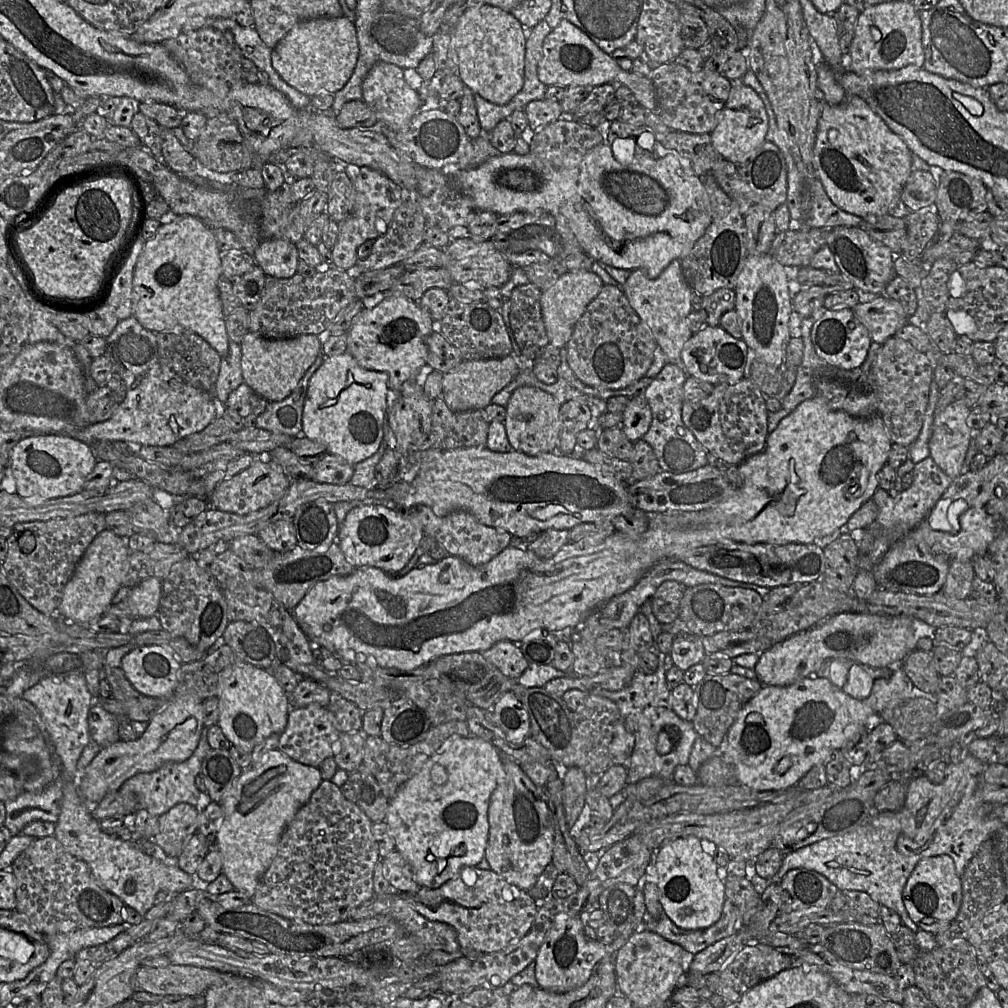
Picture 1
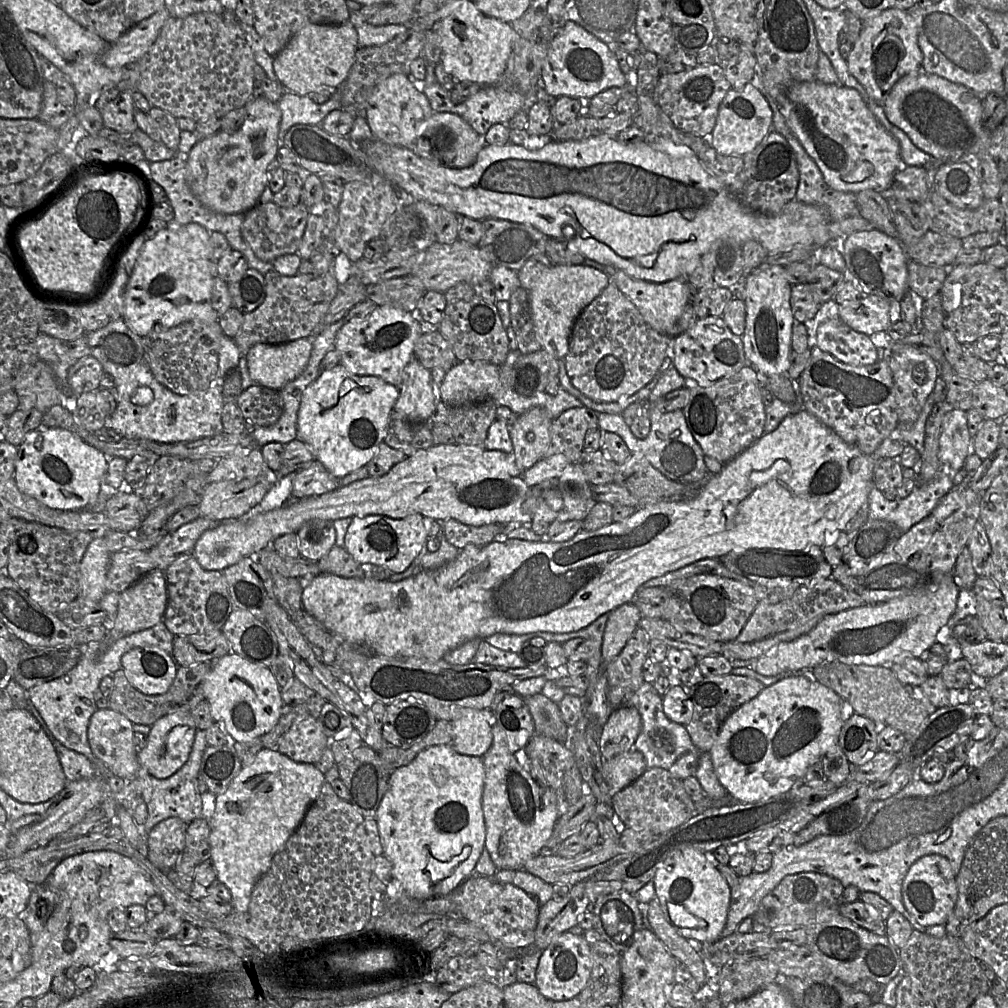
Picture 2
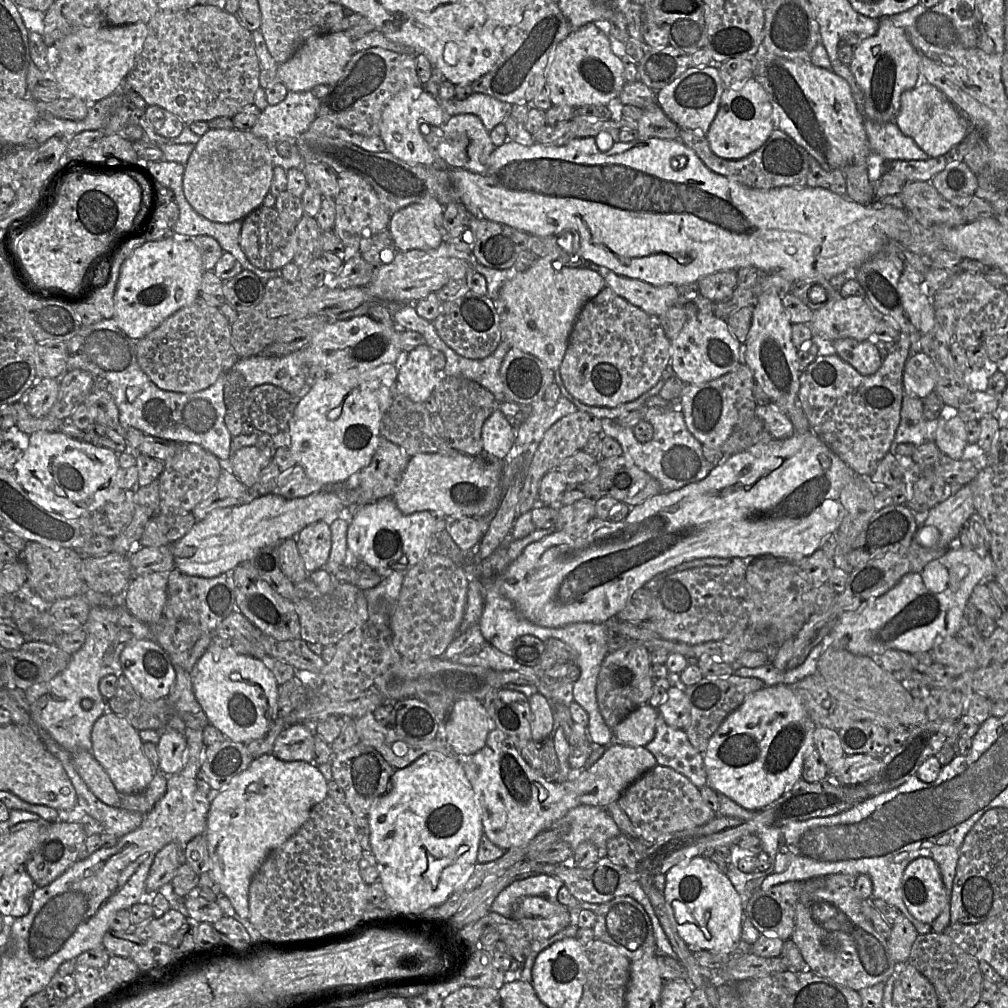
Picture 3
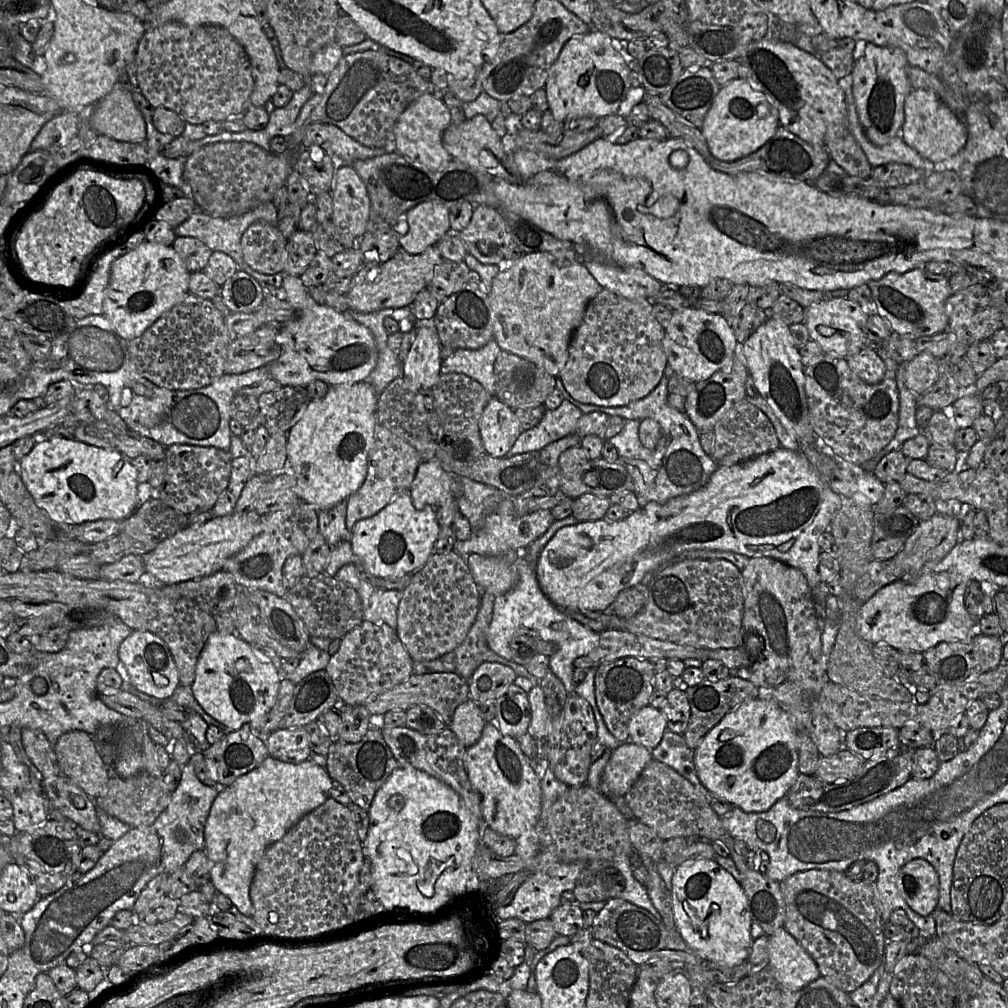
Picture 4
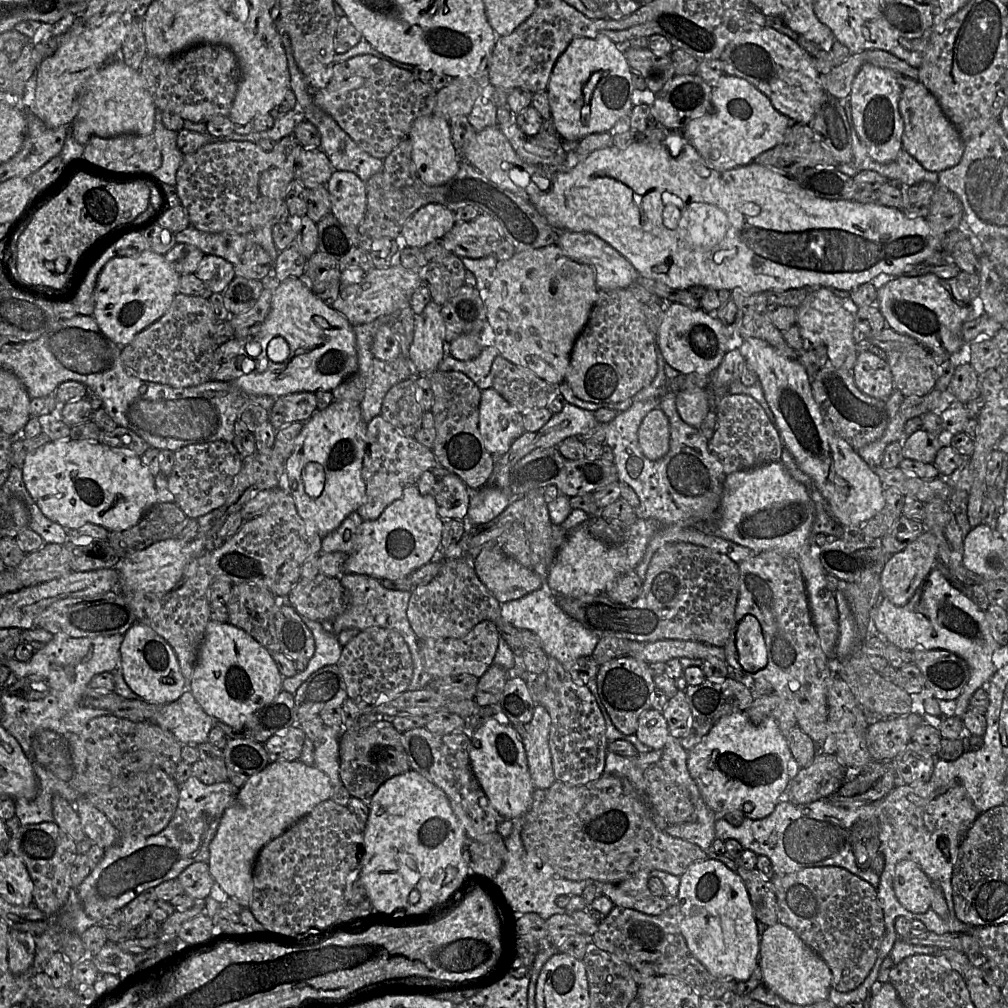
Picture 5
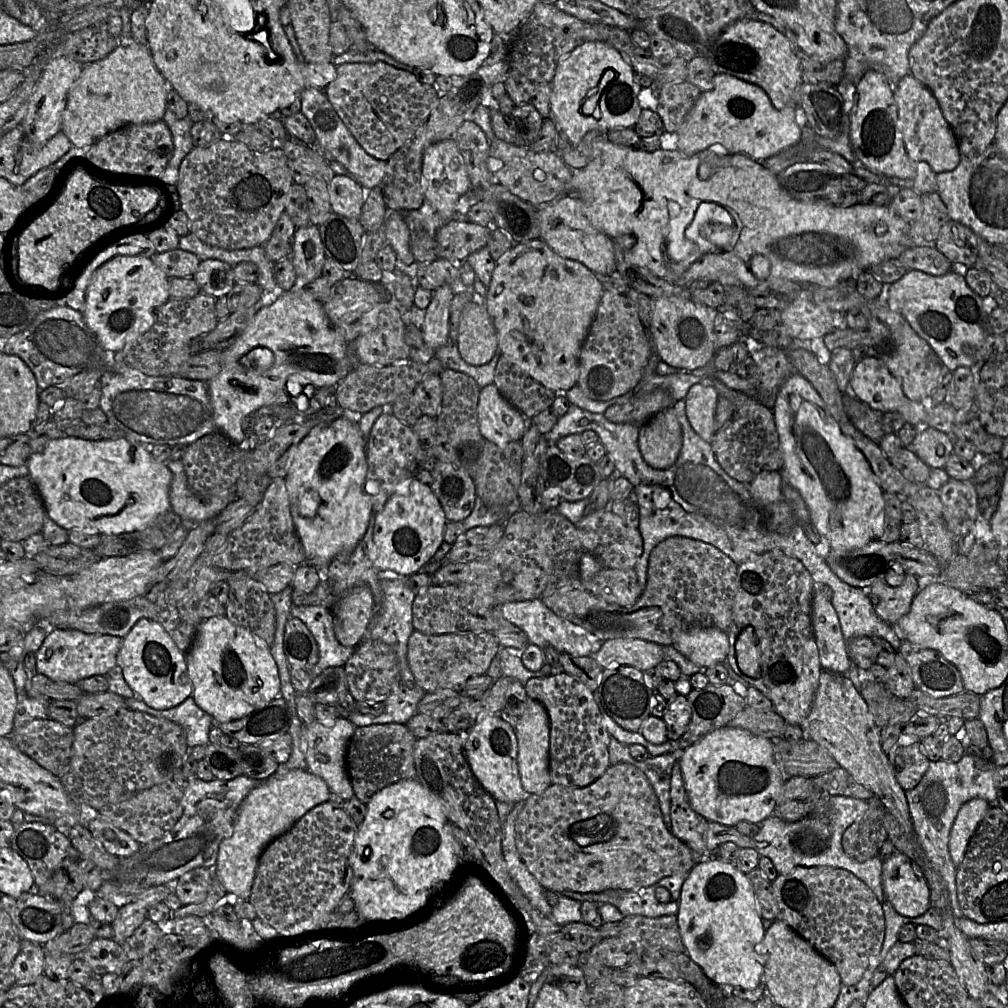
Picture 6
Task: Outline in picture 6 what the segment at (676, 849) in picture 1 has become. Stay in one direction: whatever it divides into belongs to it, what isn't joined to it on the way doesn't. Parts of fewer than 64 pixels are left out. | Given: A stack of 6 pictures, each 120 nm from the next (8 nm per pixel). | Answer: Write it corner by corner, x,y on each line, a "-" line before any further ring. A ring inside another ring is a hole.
705,858
696,863
684,881
677,920
685,953
701,967
711,981
718,985
744,989
759,986
766,962
766,955
762,951
765,930
753,886
747,875
738,870
734,863

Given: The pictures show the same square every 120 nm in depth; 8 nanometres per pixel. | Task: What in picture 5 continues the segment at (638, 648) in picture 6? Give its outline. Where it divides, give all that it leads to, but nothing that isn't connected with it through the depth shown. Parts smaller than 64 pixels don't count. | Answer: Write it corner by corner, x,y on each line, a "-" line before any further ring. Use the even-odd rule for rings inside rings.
659,640
647,643
638,653
624,657
635,657
649,664
655,662
666,663
677,658
700,659
703,661
708,658
717,658
726,662
723,647
683,640

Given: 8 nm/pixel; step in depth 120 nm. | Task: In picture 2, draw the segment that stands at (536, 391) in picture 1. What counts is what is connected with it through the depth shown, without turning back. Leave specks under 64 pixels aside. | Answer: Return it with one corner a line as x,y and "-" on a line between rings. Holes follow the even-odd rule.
534,407
519,415
509,427
515,462
519,468
528,469
544,457
550,444
552,421
544,409

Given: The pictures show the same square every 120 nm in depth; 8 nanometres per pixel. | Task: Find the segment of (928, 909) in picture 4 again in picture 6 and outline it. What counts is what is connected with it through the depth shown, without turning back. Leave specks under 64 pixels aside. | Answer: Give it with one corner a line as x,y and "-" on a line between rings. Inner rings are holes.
895,851
883,862
885,898
907,917
924,914
930,907
930,888
920,866
902,852

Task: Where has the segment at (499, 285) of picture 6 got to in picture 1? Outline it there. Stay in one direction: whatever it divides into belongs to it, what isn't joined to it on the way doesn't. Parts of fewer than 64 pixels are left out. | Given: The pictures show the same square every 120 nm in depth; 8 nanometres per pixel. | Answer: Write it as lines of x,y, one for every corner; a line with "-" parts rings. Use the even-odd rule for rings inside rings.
589,270
568,271
541,295
541,311
549,342
561,349
567,346
574,328
588,305
598,296
604,283

